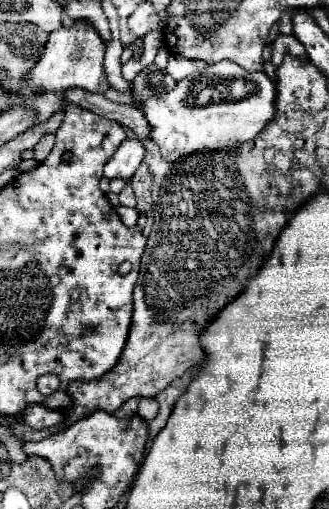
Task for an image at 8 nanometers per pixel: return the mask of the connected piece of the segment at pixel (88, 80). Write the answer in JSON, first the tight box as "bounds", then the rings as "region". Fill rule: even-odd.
{"bounds":[21,20,105,124],"region":[[[77,20],[71,28],[59,28],[57,32],[51,32],[41,60],[27,76],[27,84],[31,84],[33,88],[43,88],[45,94],[29,96],[29,98],[23,98],[21,102],[39,112],[37,122],[41,124],[59,108],[59,104],[63,102],[61,94],[67,88],[77,86],[87,92],[103,94],[105,92],[103,56],[105,56],[105,42],[101,42],[99,32],[91,24],[85,24],[85,20]]]}

